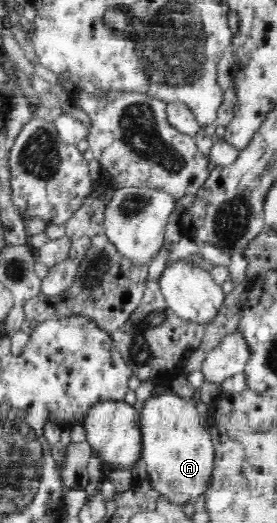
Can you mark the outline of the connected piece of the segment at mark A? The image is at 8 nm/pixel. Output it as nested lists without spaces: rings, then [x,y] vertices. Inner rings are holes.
[[[172,389],[155,394],[143,403],[143,461],[153,487],[175,505],[194,503],[209,489],[215,472],[215,446],[211,434],[203,427],[203,416],[195,400],[187,400]]]

